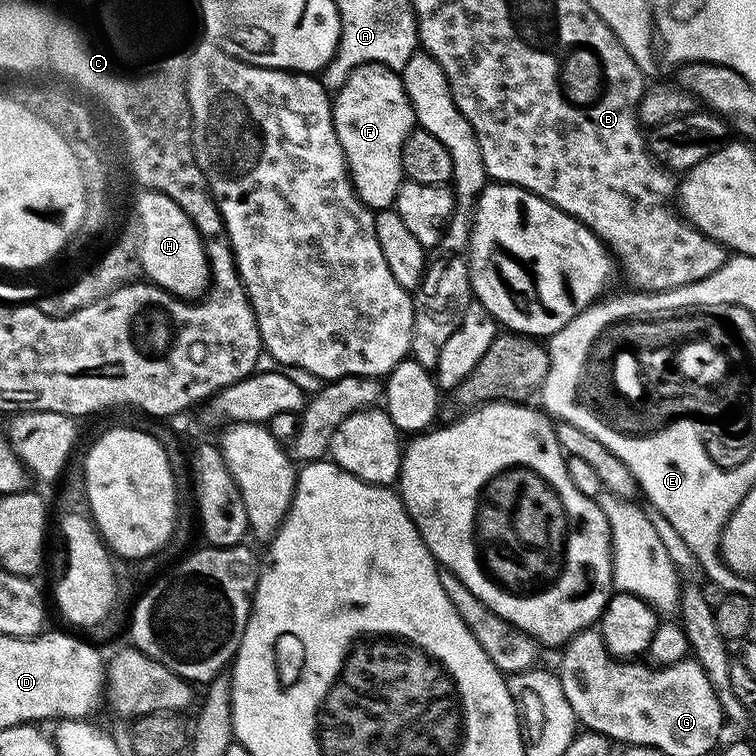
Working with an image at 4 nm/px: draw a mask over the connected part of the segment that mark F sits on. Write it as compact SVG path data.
M362 64L349 72L342 87L335 89L331 101L334 134L338 134L338 146L342 146L348 176L358 198L366 208L391 209L406 179L402 170L402 146L417 127L404 83L384 64Z

